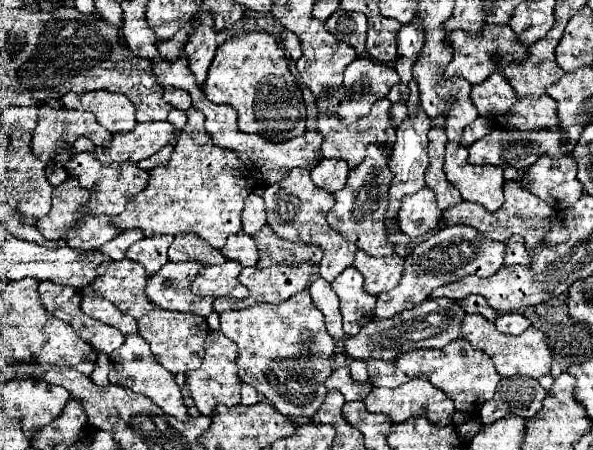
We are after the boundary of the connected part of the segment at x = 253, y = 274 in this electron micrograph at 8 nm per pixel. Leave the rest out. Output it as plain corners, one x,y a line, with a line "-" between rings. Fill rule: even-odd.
300,262
298,266
288,266
288,264
276,264
276,266
268,266
268,268
258,268
258,266
250,266
250,268
242,268
240,272
240,282
250,290
250,296
244,300
236,300
236,298
216,298
214,300
214,312
224,312
224,310
242,310
260,302
268,302
268,304
280,304
284,300
288,300
292,294
298,294
300,290
308,288
308,284
316,278
316,268
312,262

